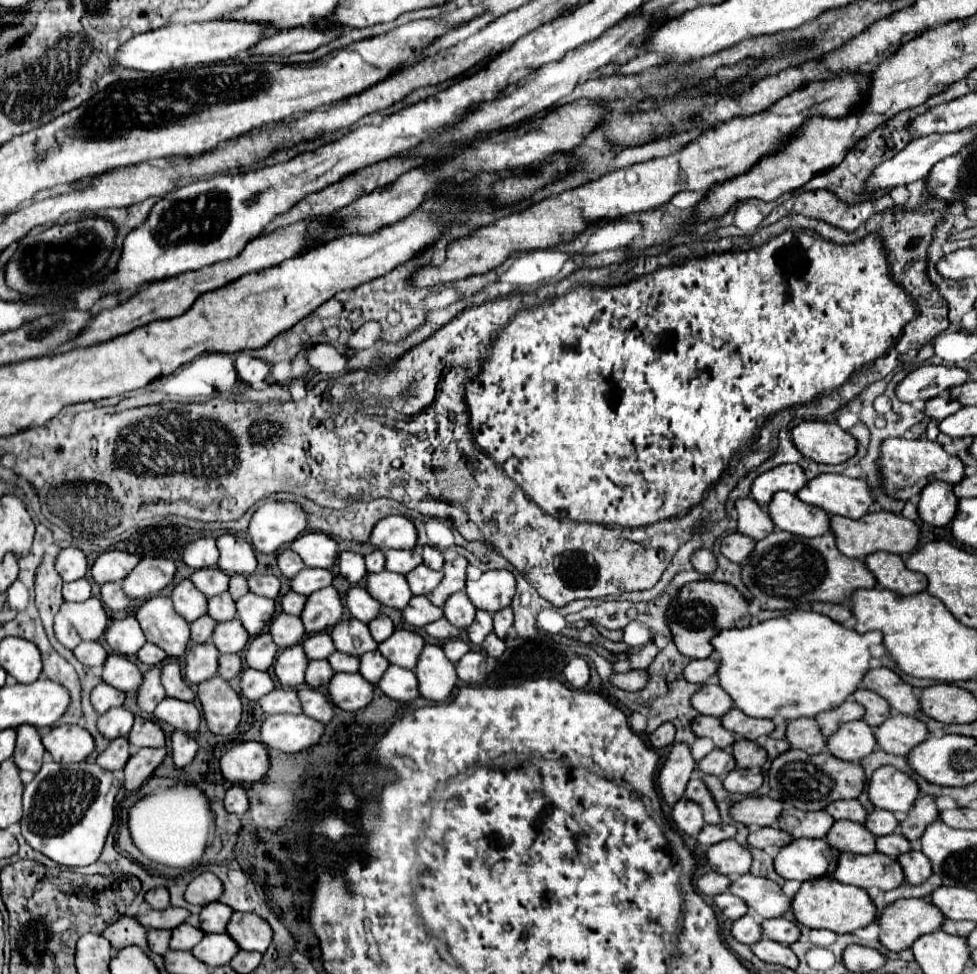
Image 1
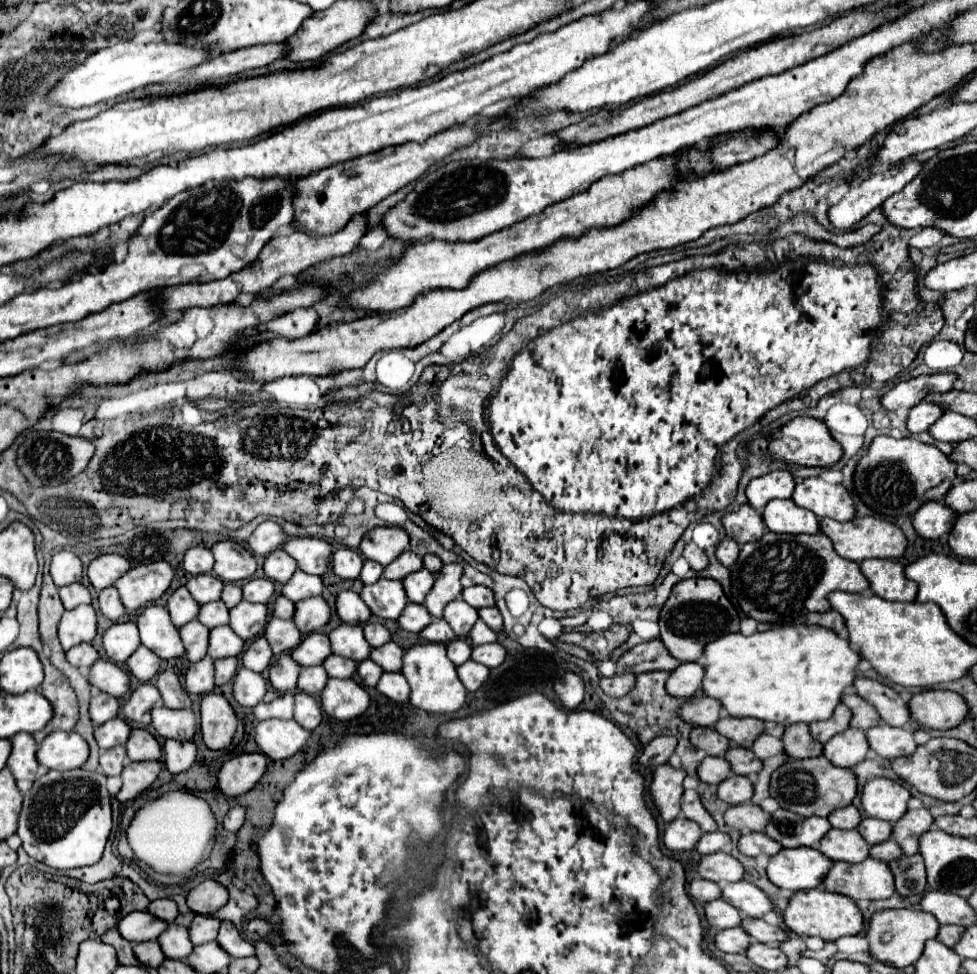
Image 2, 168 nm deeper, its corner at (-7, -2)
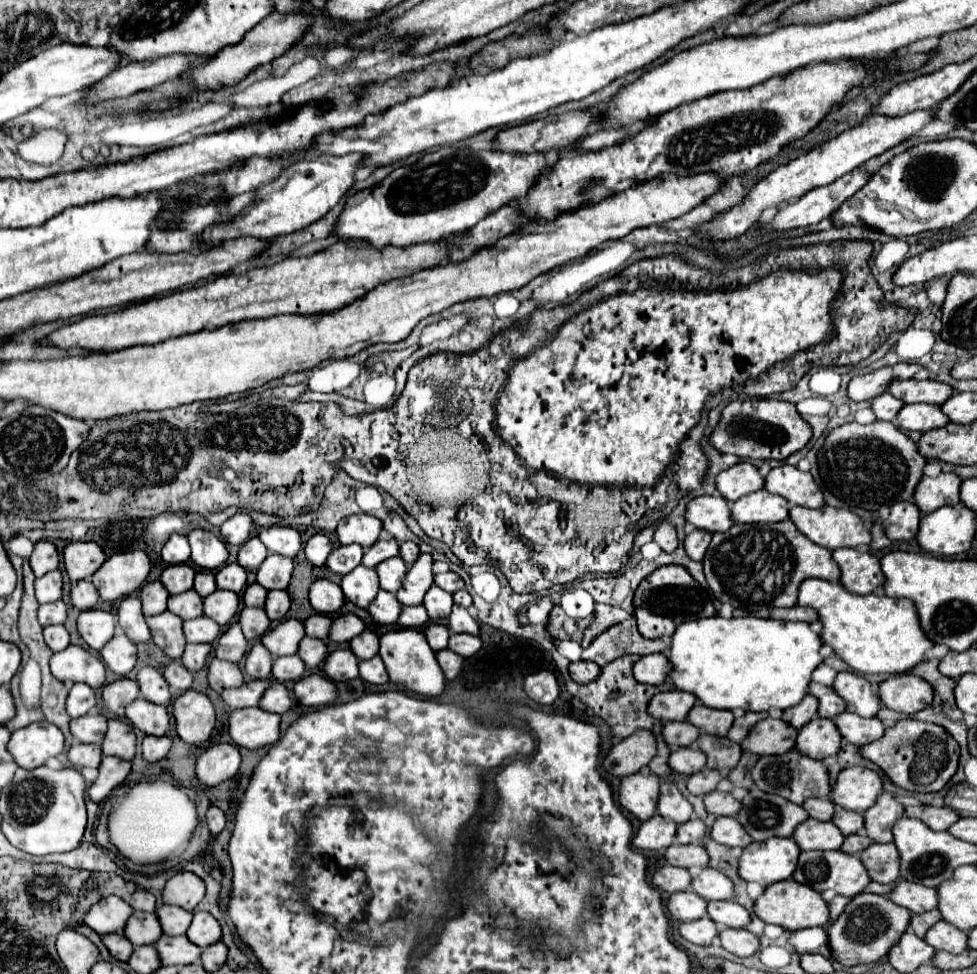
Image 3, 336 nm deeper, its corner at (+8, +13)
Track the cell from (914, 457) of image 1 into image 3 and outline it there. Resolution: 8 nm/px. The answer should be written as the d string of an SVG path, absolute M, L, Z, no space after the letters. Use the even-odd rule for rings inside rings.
M875 421L869 425L845 423L835 427L817 453L819 475L827 491L849 507L877 511L897 501L911 501L917 483L923 477L927 459L917 453L917 445L893 423Z

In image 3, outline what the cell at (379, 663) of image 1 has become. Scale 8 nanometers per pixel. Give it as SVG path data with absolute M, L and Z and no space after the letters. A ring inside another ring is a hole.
M337 649L337 651L329 653L329 657L325 659L323 671L333 683L351 681L351 679L355 679L359 675L359 661L357 661L353 651Z

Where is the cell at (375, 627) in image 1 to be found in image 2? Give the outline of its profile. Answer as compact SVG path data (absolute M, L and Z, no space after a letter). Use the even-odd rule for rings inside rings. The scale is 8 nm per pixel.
M366 624L364 626L364 636L370 642L372 648L378 648L382 644L386 644L388 640L392 640L390 630L384 624Z

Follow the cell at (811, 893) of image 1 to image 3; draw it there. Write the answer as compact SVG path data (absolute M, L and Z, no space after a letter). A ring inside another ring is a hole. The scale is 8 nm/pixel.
M785 879L785 881L769 885L763 891L763 895L755 901L753 911L761 921L779 925L787 931L797 931L797 929L805 929L805 927L823 927L829 921L829 907L821 899L821 893L817 893L793 879Z

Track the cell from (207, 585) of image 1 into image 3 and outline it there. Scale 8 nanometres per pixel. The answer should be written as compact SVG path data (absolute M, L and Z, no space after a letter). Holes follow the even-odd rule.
M179 563L179 565L167 565L161 573L161 581L165 583L165 589L171 595L189 591L193 587L193 577L195 571L187 565L187 563Z

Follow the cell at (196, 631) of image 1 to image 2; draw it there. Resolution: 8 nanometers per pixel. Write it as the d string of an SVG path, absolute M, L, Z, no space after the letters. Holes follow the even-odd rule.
M192 620L180 628L180 636L186 646L186 656L190 662L198 662L206 656L210 630L204 628L204 624L200 624L198 620Z

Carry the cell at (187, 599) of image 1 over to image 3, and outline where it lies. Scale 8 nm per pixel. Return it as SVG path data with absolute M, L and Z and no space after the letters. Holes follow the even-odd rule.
M153 581L141 589L139 597L141 597L143 613L145 613L145 617L149 617L149 615L163 613L167 609L169 591L165 591L165 585L161 581Z

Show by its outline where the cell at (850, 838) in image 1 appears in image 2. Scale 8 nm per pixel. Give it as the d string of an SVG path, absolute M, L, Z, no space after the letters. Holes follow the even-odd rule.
M832 828L822 840L820 840L820 852L824 852L832 860L844 860L844 862L860 862L868 858L870 846L860 836L858 830L838 830Z

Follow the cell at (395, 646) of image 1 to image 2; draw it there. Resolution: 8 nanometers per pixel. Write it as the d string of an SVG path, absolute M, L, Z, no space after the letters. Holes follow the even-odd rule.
M388 642L380 648L374 648L370 658L384 668L384 672L400 672L402 668L402 658L404 658L404 648L398 646L396 642Z

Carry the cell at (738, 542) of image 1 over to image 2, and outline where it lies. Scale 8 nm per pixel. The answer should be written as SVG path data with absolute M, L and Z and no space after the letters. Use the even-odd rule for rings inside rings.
M724 538L716 550L716 556L724 566L732 566L736 562L736 556L740 556L740 546L732 538Z

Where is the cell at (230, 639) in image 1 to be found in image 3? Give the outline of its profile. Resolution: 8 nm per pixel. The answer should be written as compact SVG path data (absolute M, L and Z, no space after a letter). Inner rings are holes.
M201 615L185 621L183 633L187 643L213 643L219 637L219 625L213 619Z

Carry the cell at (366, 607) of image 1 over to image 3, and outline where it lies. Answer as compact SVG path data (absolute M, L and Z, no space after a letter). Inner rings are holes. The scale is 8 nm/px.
M319 579L309 587L309 603L317 613L331 615L331 613L339 611L343 601L345 601L345 597L343 597L341 587L327 579Z

